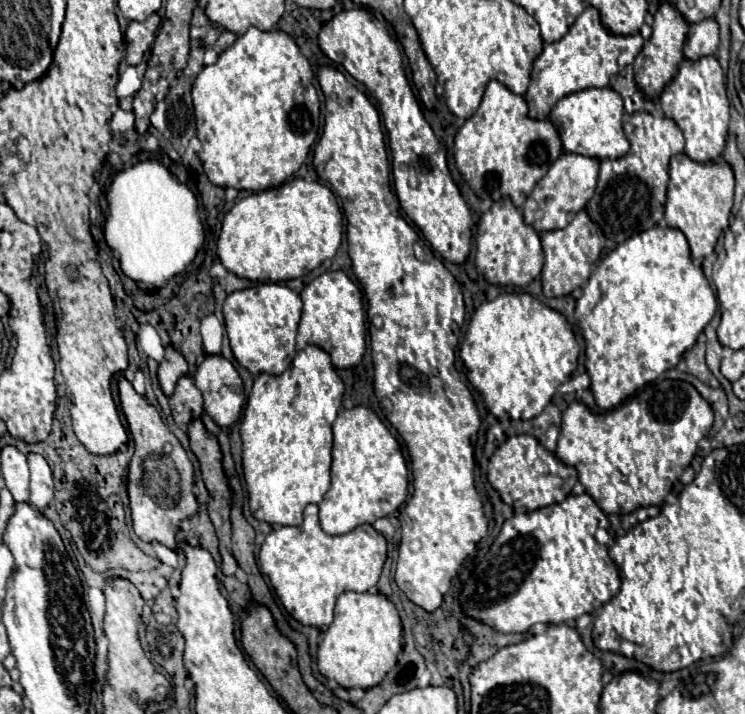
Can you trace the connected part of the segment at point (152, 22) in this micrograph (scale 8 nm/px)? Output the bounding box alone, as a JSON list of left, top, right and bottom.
[125,14,161,66]

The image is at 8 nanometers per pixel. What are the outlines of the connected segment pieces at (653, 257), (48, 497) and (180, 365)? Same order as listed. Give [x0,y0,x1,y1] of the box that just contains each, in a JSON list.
[[575,226,717,408],[29,454,53,512],[159,346,187,396]]

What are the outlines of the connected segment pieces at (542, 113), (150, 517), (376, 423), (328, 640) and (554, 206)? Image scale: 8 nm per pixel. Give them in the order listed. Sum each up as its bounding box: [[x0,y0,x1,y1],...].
[[525,6,643,120],[119,378,197,550],[319,406,409,534],[317,587,401,688],[523,152,599,230]]

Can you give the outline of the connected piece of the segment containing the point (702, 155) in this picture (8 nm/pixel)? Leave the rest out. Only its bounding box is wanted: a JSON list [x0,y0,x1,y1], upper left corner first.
[659,56,729,162]

